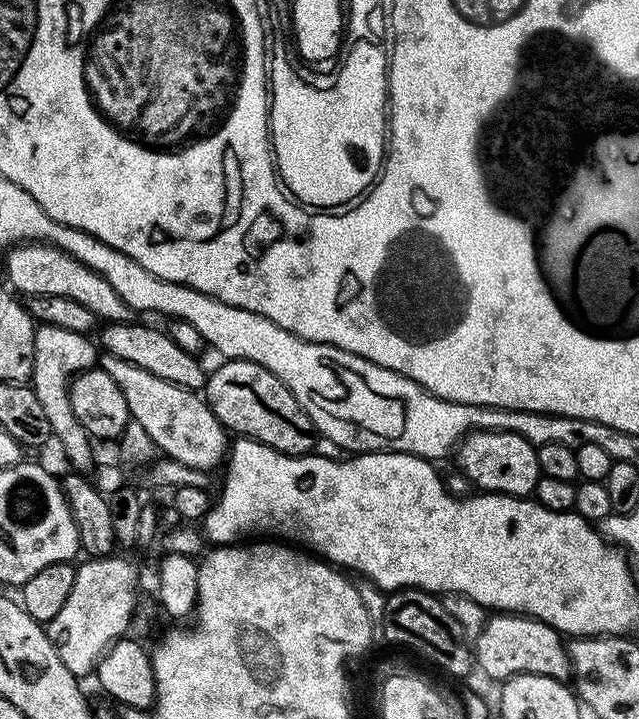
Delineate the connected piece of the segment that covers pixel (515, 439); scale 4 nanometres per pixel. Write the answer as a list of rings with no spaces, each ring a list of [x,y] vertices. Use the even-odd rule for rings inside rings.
[[[469,432],[454,452],[459,470],[480,492],[497,492],[503,496],[531,497],[540,481],[537,445],[517,432]]]

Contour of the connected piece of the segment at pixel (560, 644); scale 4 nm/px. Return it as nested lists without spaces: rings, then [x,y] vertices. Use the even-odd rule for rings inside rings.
[[[492,614],[485,619],[484,629],[474,640],[474,664],[497,682],[526,674],[549,676],[561,682],[572,676],[572,662],[561,633],[540,620],[519,614]]]

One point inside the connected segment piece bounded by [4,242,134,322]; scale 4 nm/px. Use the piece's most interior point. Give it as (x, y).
(35, 269)

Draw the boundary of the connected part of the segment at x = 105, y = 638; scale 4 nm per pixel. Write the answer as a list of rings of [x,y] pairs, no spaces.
[[[113,554],[111,556],[101,556],[99,558],[85,559],[85,564],[82,563],[77,567],[76,577],[74,578],[74,590],[70,590],[70,598],[66,598],[66,606],[62,606],[62,610],[58,610],[58,614],[54,614],[54,618],[46,625],[46,631],[52,640],[52,644],[58,650],[58,658],[62,658],[62,662],[66,666],[66,670],[70,670],[78,678],[84,678],[84,675],[91,673],[99,664],[101,658],[103,658],[105,652],[121,639],[129,631],[132,623],[132,617],[137,611],[138,605],[136,605],[136,568],[128,560],[123,560],[119,554]]]

